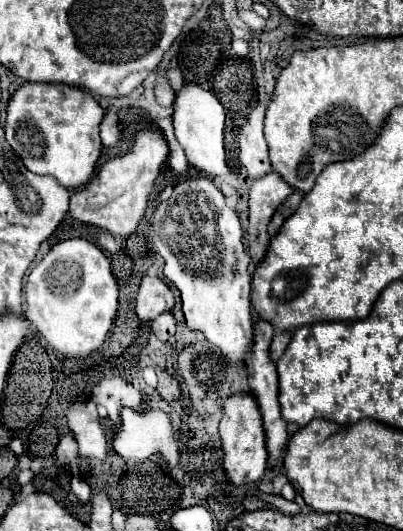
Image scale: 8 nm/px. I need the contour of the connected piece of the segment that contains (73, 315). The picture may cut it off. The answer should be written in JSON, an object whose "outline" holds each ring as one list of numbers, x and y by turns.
{"outline":[[71,238,51,246,31,270,25,296,27,320,57,352,69,358,87,358,99,350,109,338,119,308,119,286,111,272,111,260,101,248,83,238]]}

